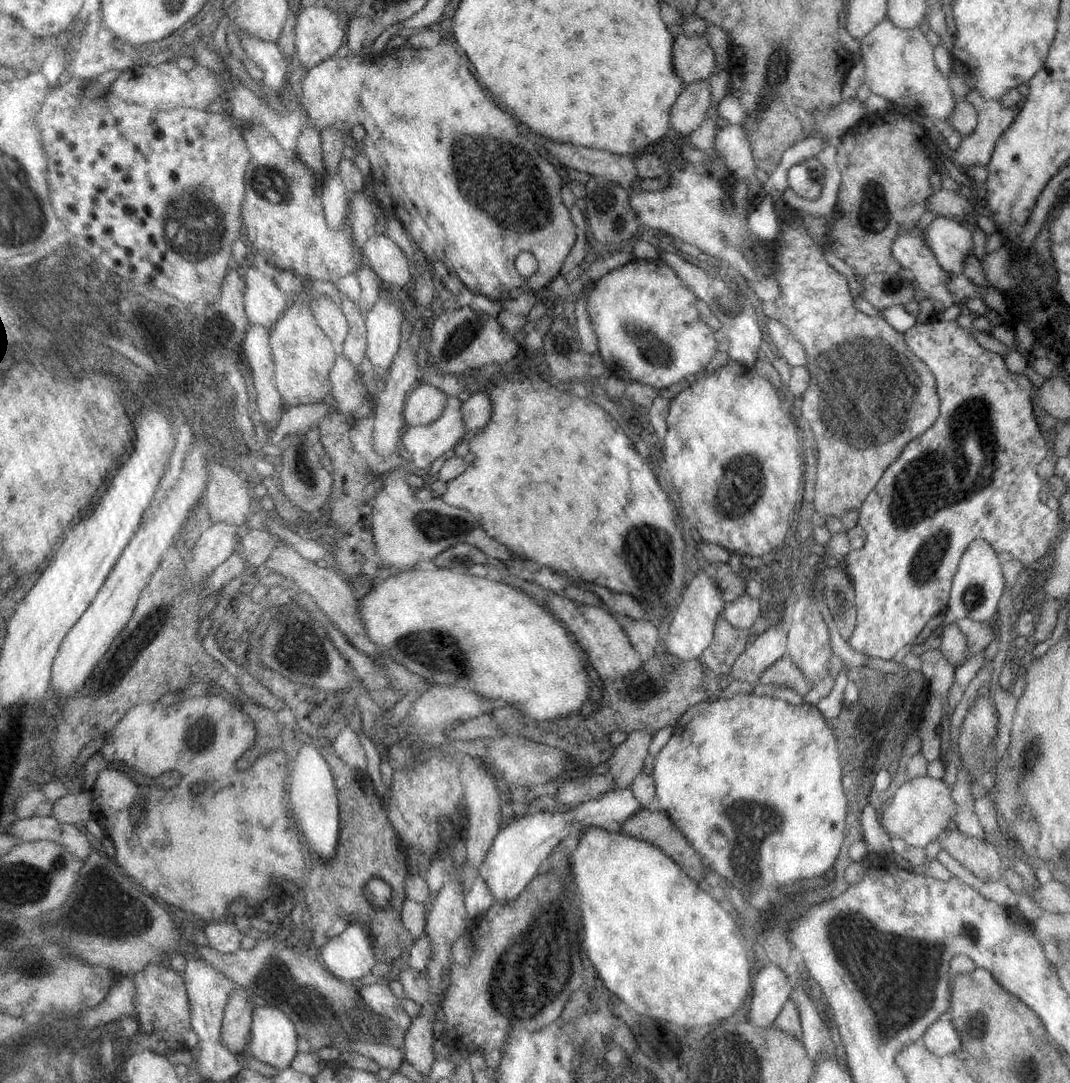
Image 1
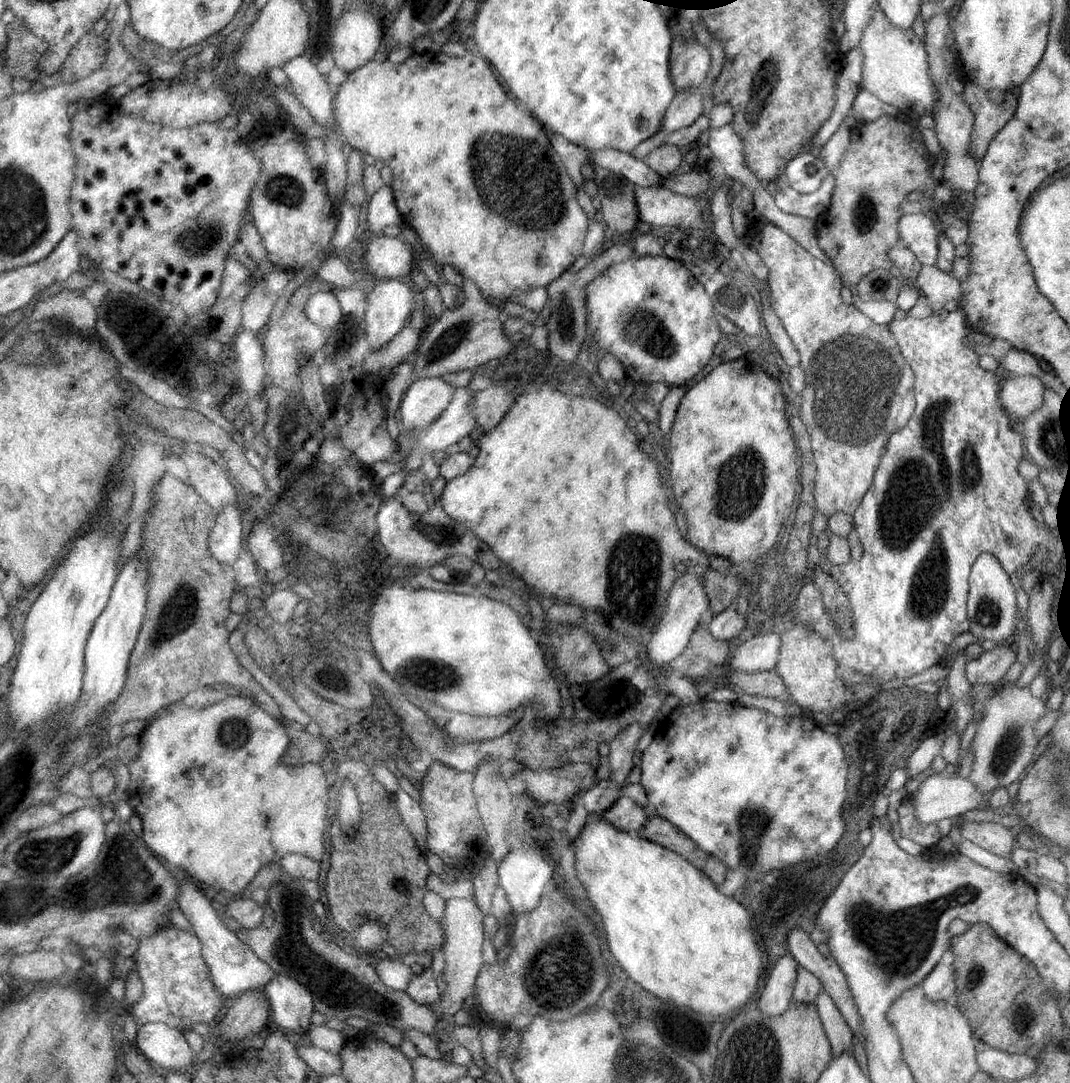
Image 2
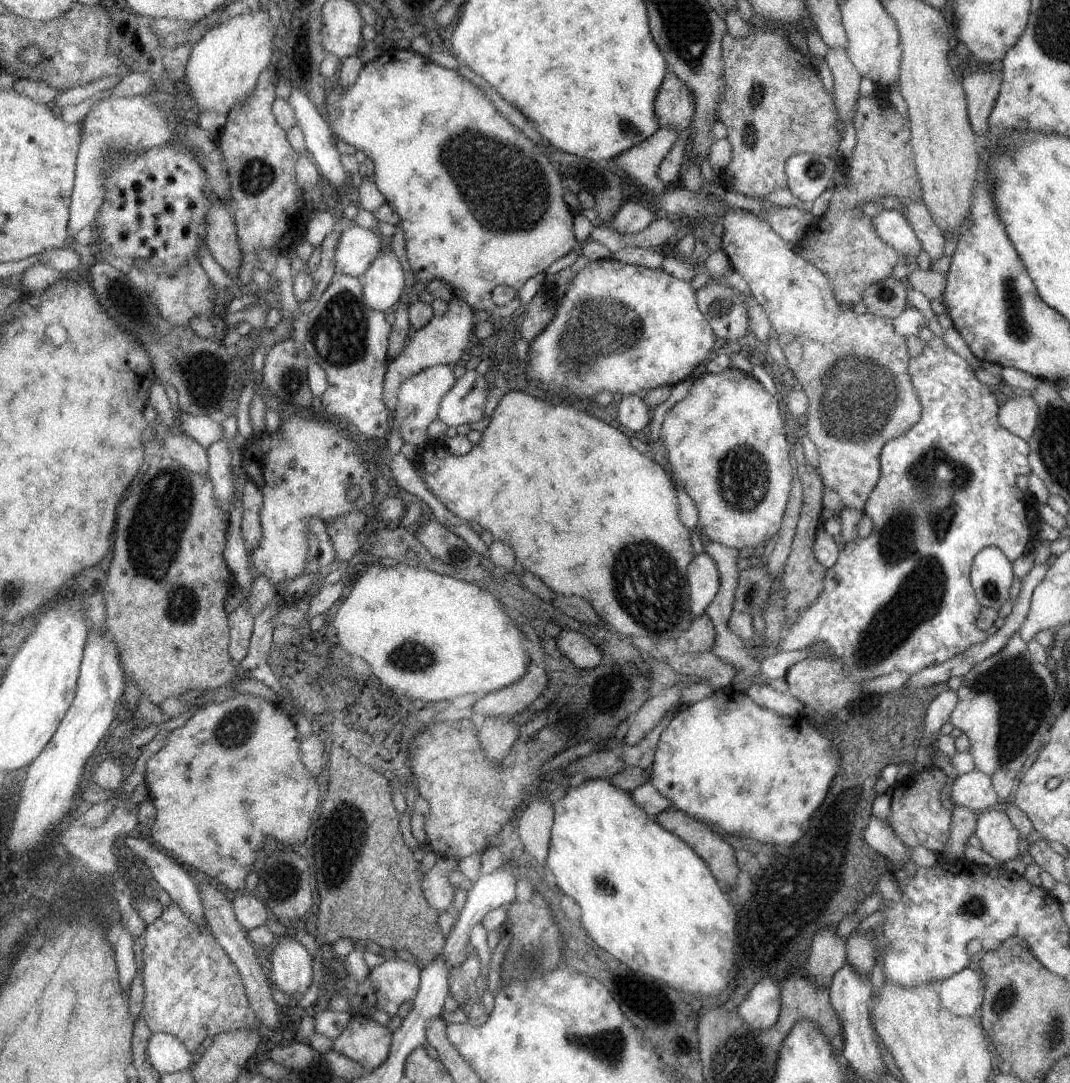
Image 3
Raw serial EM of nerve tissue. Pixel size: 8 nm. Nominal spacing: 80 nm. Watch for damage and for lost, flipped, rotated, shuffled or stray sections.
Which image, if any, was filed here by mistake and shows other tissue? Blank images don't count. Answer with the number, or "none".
none

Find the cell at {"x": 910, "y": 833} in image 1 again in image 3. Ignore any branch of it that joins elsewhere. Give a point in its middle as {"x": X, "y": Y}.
{"x": 975, "y": 791}

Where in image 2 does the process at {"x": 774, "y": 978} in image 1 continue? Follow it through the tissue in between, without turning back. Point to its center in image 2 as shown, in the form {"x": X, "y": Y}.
{"x": 777, "y": 993}

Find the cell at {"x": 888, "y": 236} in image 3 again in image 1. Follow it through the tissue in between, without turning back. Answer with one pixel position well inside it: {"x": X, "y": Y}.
{"x": 951, "y": 240}

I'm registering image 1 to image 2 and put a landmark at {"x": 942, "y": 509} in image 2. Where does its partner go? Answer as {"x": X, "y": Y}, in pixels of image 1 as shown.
{"x": 949, "y": 502}

